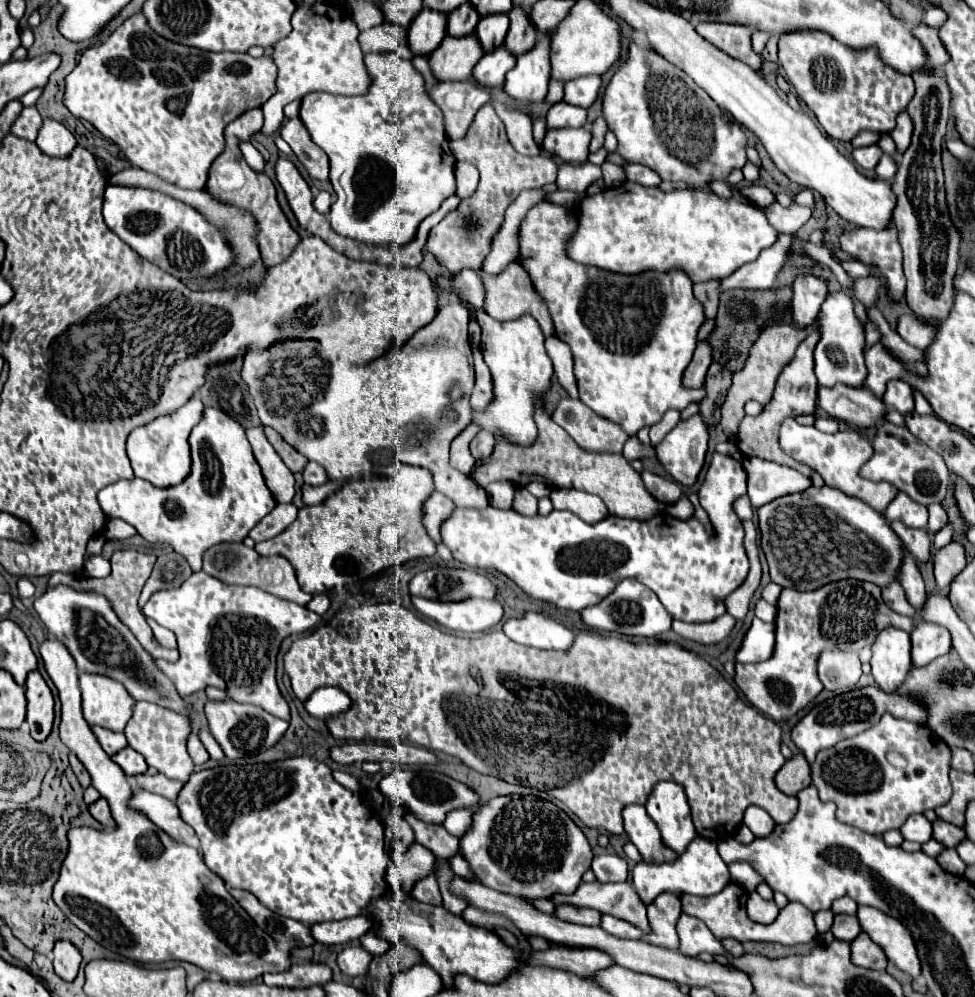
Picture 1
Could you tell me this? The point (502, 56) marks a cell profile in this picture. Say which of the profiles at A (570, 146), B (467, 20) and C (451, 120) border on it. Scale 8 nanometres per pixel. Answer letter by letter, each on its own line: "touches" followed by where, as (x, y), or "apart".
A: apart
B: apart
C: touches (479, 84)

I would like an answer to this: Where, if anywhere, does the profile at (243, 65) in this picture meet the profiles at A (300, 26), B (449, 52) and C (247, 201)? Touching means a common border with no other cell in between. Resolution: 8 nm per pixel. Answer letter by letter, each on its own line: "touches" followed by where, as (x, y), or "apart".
A: touches (273, 95)
B: apart
C: touches (225, 141)

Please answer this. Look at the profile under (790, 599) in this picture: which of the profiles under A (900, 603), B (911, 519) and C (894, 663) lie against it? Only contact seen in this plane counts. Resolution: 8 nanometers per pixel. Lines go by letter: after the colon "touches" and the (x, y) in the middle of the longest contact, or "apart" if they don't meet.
A: touches (898, 612)
B: apart
C: touches (887, 627)

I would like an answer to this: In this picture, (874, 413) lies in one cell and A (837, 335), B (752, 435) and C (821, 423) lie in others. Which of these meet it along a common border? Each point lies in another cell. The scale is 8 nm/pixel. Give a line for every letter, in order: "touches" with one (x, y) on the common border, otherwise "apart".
A: touches (840, 383)
B: touches (816, 396)
C: touches (833, 418)

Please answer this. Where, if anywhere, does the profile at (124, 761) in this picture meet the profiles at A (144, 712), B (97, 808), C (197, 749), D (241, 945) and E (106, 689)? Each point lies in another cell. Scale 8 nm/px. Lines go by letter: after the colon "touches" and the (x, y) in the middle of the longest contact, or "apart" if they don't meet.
A: touches (139, 754)
B: apart
C: apart
D: touches (119, 767)
E: apart

